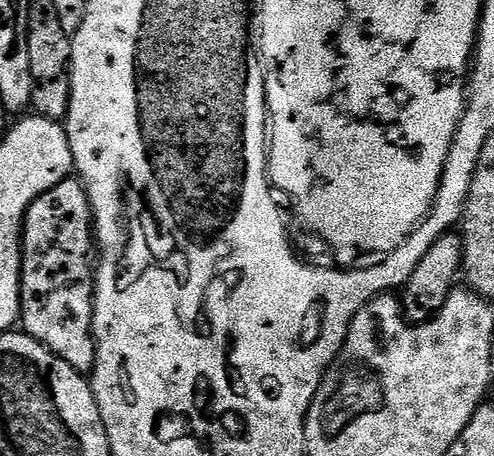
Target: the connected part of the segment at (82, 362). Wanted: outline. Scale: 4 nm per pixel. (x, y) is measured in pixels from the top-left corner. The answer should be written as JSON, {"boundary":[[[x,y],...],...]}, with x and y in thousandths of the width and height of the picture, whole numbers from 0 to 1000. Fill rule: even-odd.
{"boundary":[[[160,393],[117,399],[85,425],[49,474],[49,507],[40,539],[40,697],[47,726],[89,754],[117,785],[142,794],[150,811],[172,820],[194,805],[194,739],[186,732],[190,638],[190,467],[178,441],[178,421]]]}

